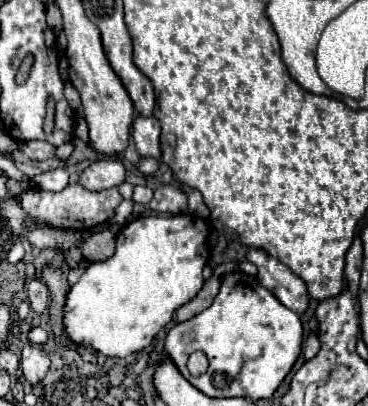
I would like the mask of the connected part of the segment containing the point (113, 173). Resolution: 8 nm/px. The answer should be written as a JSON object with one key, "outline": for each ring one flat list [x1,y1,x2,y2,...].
{"outline":[[119,160,93,162,79,176,79,184,85,190,107,190,121,182,125,182,125,168]]}

